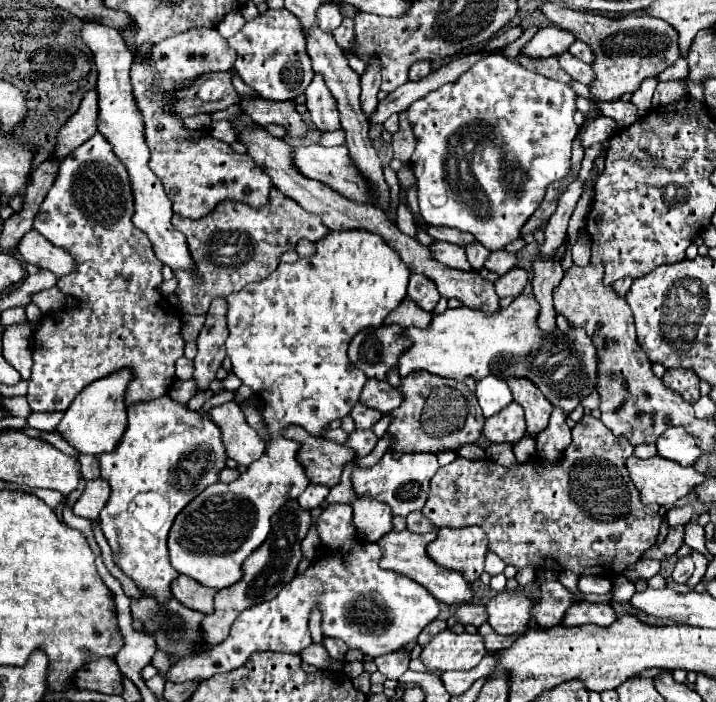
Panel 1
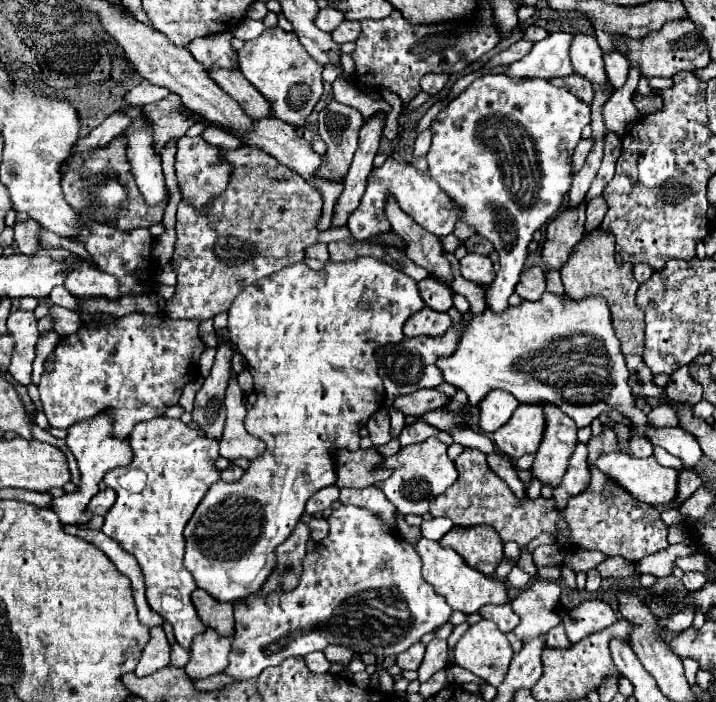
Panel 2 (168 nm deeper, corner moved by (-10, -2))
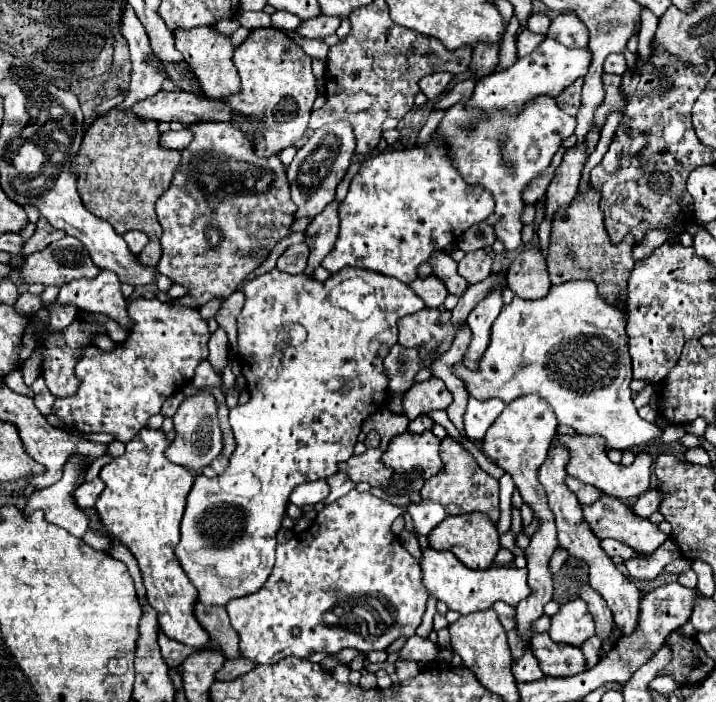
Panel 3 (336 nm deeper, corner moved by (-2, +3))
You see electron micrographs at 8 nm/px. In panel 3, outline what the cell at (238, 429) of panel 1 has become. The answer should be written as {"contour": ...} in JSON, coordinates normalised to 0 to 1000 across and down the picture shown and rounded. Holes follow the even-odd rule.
{"contour":[[[310,467],[302,470],[302,476],[296,476],[293,487],[291,487],[291,516],[296,519],[296,524],[307,533],[313,530],[313,524],[318,521],[318,481],[316,473]]]}

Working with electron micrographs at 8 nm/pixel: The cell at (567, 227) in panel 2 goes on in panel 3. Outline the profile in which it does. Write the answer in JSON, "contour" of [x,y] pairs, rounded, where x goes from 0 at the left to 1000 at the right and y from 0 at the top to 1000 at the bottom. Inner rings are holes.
{"contour":[[[830,179],[827,191],[821,191],[821,202],[816,202],[816,208],[793,211],[793,219],[788,222],[782,242],[777,242],[777,251],[768,259],[765,274],[763,274],[763,313],[774,313],[774,305],[782,296],[796,293],[799,282],[804,282],[813,239],[816,239],[821,222],[830,217],[835,197],[838,197],[838,188]]]}

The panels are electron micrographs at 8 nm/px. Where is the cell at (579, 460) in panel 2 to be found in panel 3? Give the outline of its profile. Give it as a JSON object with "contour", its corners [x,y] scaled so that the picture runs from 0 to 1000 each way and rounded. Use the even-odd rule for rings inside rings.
{"contour":[[[791,678],[791,689],[807,707],[810,718],[827,718],[827,715],[832,715],[832,709],[838,709],[838,698],[832,698],[830,692],[816,689],[799,678]]]}

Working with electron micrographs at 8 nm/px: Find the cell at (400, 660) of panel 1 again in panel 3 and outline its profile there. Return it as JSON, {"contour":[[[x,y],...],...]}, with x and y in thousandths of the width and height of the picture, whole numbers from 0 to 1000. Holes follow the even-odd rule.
{"contour":[[[573,906],[561,926],[556,929],[559,940],[578,940],[578,943],[603,943],[609,937],[612,920],[603,917],[598,909]]]}

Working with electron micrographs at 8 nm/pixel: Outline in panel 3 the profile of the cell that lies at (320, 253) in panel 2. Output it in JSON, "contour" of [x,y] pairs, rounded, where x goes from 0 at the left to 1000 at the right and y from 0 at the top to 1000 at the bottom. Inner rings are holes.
{"contour":[[[427,348],[402,350],[399,359],[388,368],[385,379],[402,390],[422,390],[427,382],[427,373],[430,373],[430,362],[433,362],[433,356]]]}

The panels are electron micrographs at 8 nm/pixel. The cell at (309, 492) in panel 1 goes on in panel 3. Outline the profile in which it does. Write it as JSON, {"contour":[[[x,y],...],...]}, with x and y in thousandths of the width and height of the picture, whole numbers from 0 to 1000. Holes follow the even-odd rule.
{"contour":[[[441,684],[441,687],[427,687],[427,689],[419,689],[408,707],[405,707],[405,715],[413,718],[413,721],[427,721],[427,718],[441,718],[441,715],[450,715],[455,707],[458,707],[461,695],[455,689],[455,684]]]}

